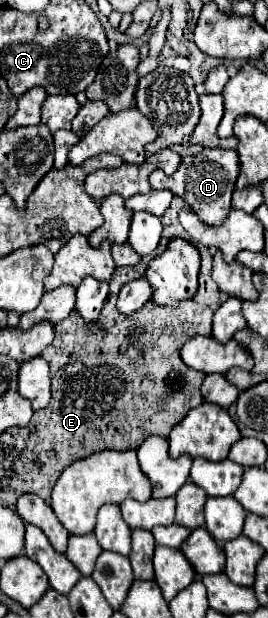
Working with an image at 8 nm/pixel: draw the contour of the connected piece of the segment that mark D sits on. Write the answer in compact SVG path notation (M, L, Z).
M204 148L200 154L182 158L182 164L172 176L166 176L162 170L154 170L150 174L150 186L154 190L170 190L174 196L182 198L200 220L204 220L208 226L218 226L228 218L228 212L232 210L232 192L238 178L238 156L234 150L222 150L222 148Z

